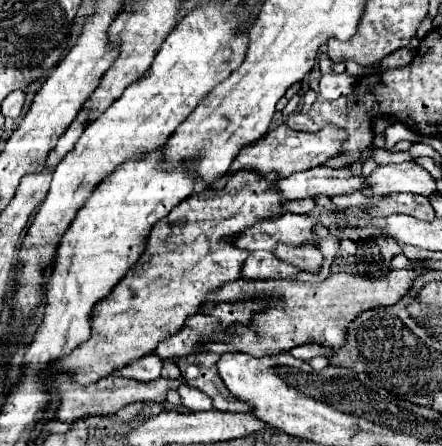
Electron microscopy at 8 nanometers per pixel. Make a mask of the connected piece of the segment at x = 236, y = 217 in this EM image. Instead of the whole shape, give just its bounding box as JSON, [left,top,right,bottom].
[56,169,288,383]

